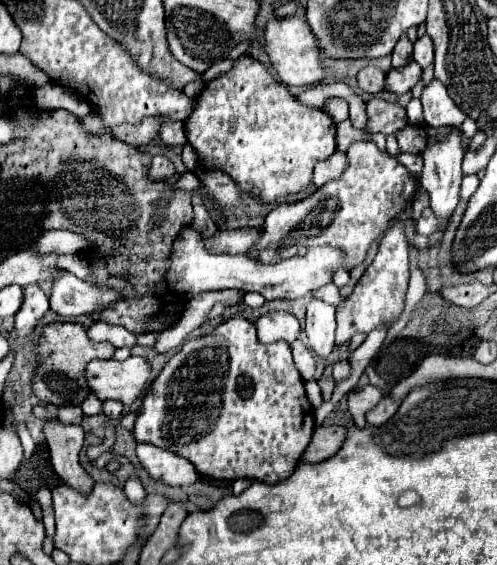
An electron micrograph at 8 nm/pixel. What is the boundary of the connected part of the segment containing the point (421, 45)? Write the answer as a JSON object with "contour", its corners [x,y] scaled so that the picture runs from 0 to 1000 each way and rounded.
{"contour":[[[853,60],[853,64],[845,64],[845,67],[837,71],[829,103],[833,103],[849,120],[857,120],[857,117],[869,113],[869,106],[873,106],[873,74],[869,74],[869,67],[865,67],[861,60]]]}

